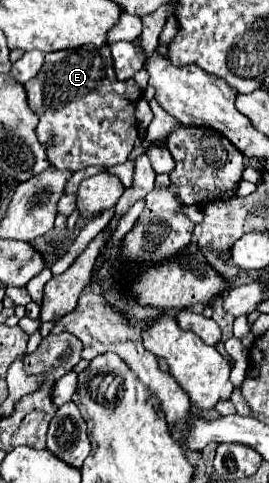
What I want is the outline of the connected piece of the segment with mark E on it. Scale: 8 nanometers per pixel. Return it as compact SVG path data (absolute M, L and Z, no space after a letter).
M83 45L77 49L47 53L39 75L25 83L25 91L31 111L39 117L39 123L35 127L39 143L51 143L47 147L49 165L55 169L79 171L89 165L113 167L127 161L127 155L133 151L137 139L135 101L133 95L127 93L127 83L119 83L115 77L109 47L97 49L93 45Z

